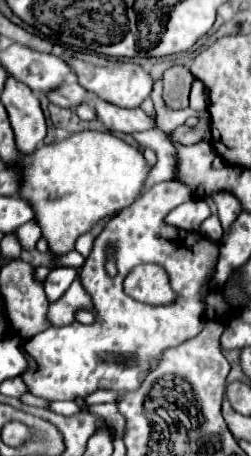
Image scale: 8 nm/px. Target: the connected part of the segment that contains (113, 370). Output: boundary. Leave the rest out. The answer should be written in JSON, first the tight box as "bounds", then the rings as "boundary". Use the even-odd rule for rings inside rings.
{"bounds":[20,234,219,400],"boundary":[[[154,234],[154,238],[96,238],[94,252],[90,252],[88,262],[80,272],[80,282],[92,298],[96,318],[92,324],[48,328],[22,342],[20,350],[28,362],[28,370],[22,378],[30,392],[48,400],[84,400],[88,394],[102,388],[114,392],[138,390],[166,348],[174,348],[202,330],[202,292],[214,274],[218,254],[219,245],[200,236],[190,242],[190,246],[180,240],[162,240],[160,234]],[[108,244],[116,246],[118,274],[114,278],[104,272]],[[146,262],[156,262],[166,268],[176,292],[172,304],[142,304],[124,294],[122,282],[126,272]]]}

